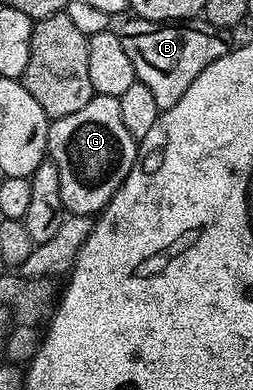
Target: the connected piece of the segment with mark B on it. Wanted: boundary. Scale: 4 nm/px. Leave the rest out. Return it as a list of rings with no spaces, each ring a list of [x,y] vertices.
[[[131,18],[118,28],[122,38],[122,46],[134,62],[134,70],[139,83],[150,86],[154,98],[160,109],[174,106],[190,82],[210,66],[210,62],[218,62],[233,47],[229,33],[225,29],[214,26],[202,18],[193,18],[189,21],[178,20],[163,24],[153,20]]]

